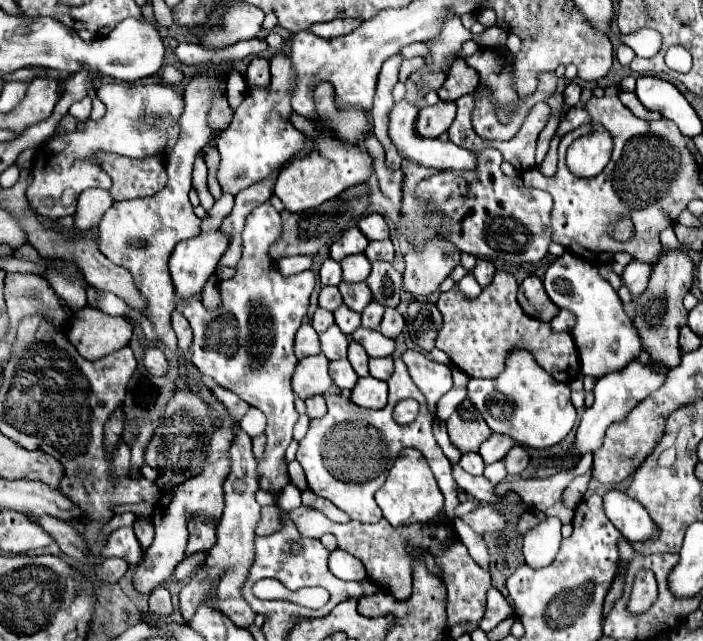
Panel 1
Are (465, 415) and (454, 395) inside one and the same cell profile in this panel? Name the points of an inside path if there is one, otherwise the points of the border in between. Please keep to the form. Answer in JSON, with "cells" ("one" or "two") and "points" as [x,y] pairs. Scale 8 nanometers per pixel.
{"cells":"two","points":[[446,422],[457,411],[457,407],[467,398]]}

